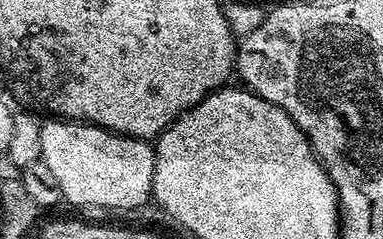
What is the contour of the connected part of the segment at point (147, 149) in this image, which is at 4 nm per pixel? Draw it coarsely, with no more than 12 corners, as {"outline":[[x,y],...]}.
{"outline":[[48,118],[42,161],[75,207],[152,198],[155,149]]}

